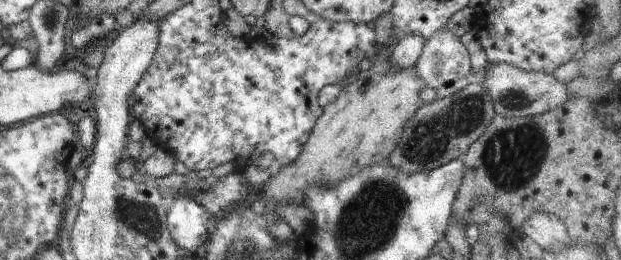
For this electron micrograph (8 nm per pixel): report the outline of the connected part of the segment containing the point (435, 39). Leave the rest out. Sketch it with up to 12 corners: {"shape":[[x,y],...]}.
{"shape":[[448,30],[432,36],[415,65],[439,98],[469,84],[470,55]]}

